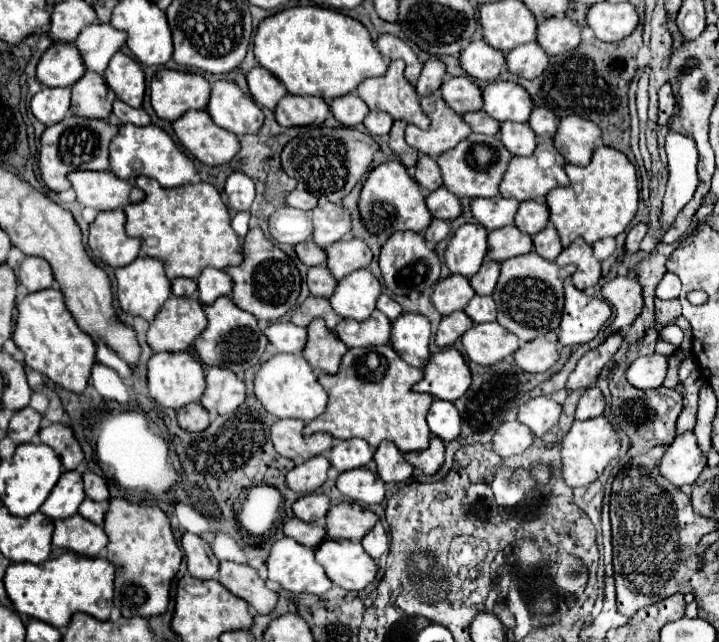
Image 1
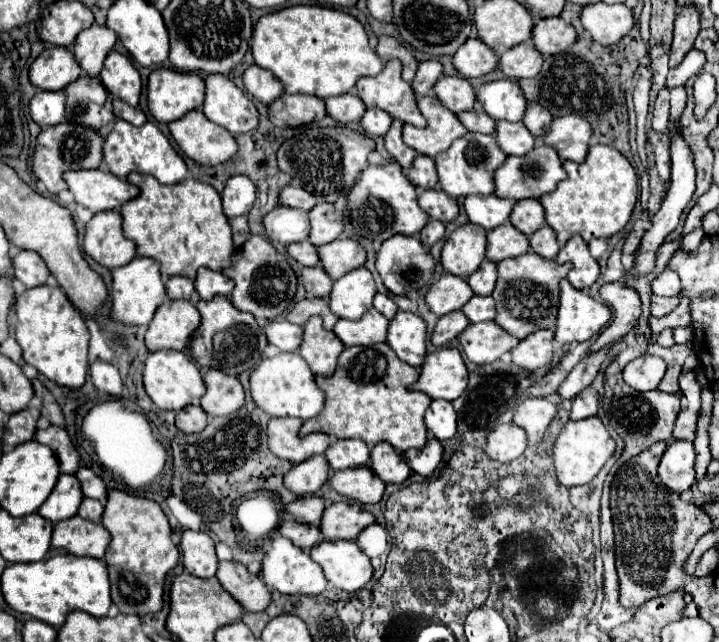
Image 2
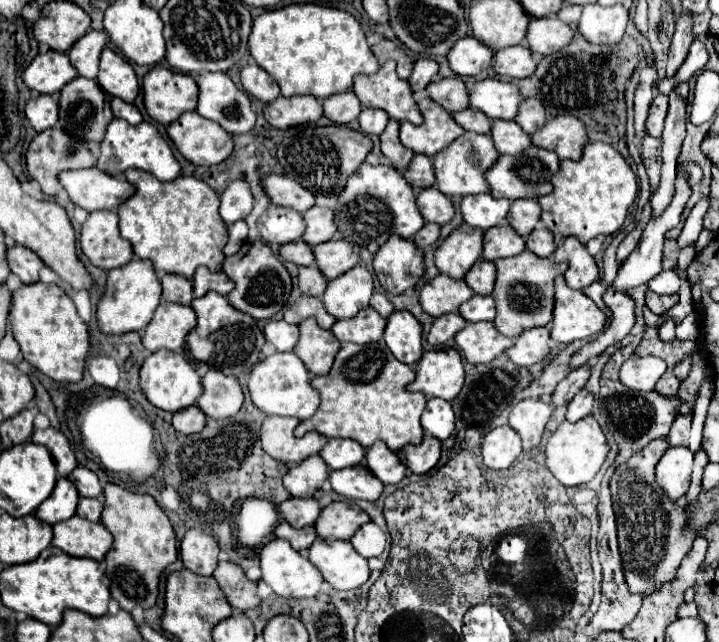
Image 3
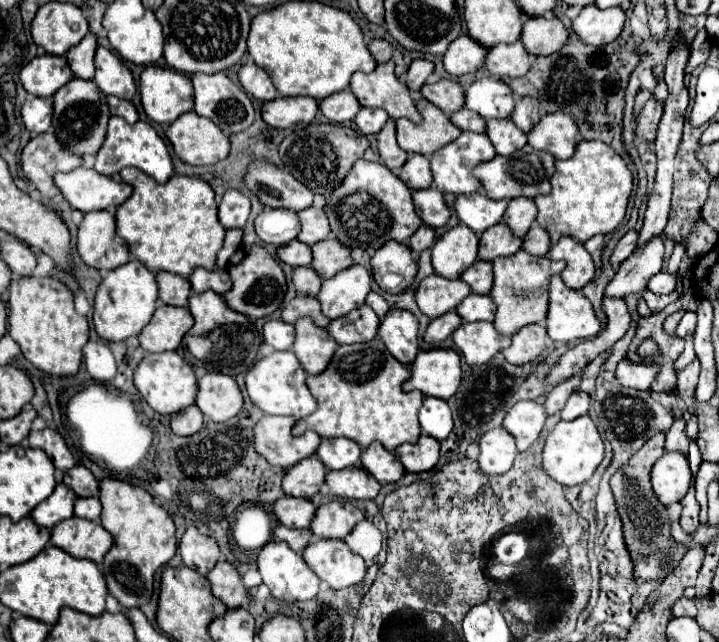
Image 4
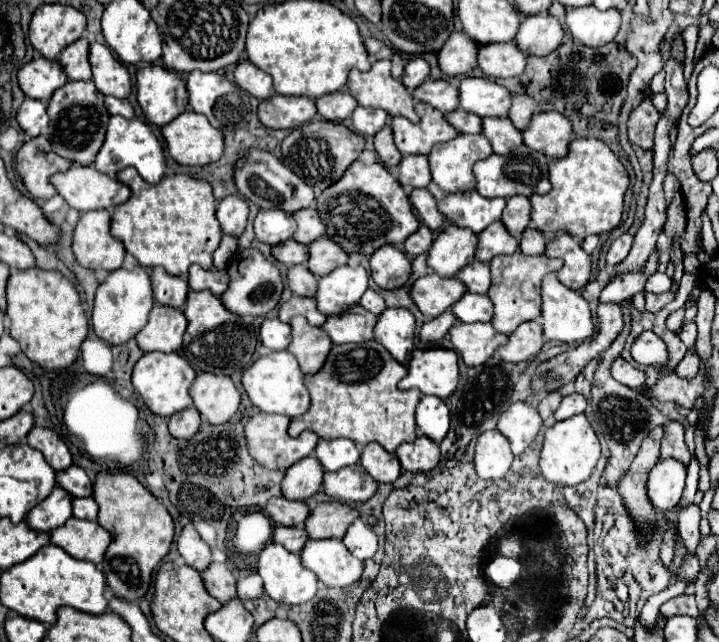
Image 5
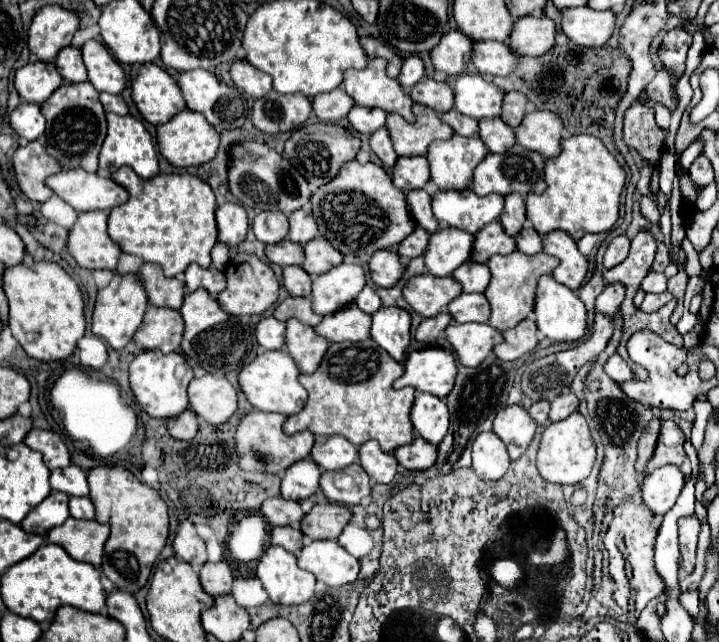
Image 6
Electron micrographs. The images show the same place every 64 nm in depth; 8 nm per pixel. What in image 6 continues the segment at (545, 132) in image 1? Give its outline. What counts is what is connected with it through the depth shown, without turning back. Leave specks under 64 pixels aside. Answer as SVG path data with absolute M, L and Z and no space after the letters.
M508 92L504 96L504 108L502 108L502 120L506 124L510 124L512 128L520 126L520 120L526 114L526 104L528 100L524 100L524 96L520 96L520 92Z

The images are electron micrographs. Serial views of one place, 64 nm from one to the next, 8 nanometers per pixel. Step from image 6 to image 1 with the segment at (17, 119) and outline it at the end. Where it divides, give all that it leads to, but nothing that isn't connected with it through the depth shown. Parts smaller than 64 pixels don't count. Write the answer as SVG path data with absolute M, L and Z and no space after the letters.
M44 86L38 94L32 96L30 110L44 126L52 126L64 120L66 114L70 112L70 98L72 98L70 88Z

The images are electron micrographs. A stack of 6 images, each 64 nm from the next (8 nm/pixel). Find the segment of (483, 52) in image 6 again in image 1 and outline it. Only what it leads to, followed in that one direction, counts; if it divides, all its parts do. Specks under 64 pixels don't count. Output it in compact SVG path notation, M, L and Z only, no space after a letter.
M536 42L522 44L506 54L506 66L512 74L522 78L536 78L548 66L548 54Z

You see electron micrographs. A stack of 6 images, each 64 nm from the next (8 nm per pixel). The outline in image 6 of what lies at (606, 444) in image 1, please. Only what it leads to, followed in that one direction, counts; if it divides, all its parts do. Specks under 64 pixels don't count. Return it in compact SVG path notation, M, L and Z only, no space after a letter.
M580 412L570 414L566 420L552 422L540 440L538 448L538 472L544 480L556 482L556 484L578 484L584 478L588 478L592 464L596 460L596 444L590 436L590 428Z

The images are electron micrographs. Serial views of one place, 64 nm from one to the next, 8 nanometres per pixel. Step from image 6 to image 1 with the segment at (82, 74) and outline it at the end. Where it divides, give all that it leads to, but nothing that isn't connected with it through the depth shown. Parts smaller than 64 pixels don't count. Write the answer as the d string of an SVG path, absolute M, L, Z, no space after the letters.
M96 22L84 28L74 44L80 50L86 68L102 74L108 66L108 60L112 60L116 50L122 48L124 40L126 40L124 32L112 28L112 24Z

